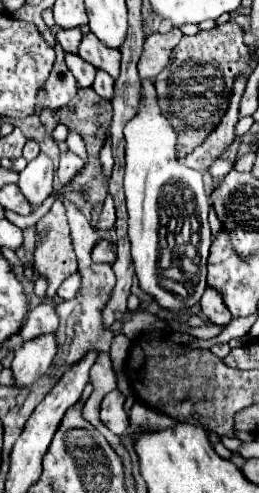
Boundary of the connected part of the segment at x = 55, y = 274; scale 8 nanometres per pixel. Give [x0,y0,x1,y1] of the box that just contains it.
[32,201,78,299]

